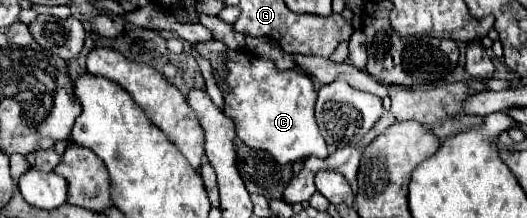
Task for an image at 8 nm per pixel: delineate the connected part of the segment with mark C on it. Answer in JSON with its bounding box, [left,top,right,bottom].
[225,51,329,165]

